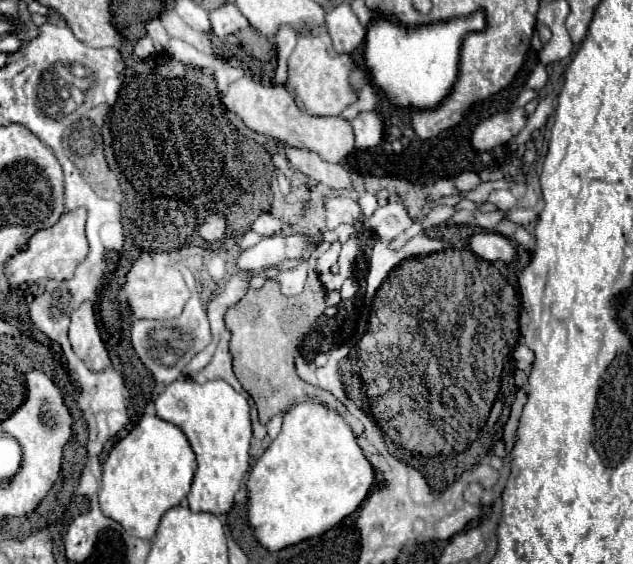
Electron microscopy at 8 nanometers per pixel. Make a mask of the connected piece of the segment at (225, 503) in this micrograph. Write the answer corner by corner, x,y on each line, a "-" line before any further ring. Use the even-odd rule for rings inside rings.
177,379
155,399
155,411
161,419
185,433
195,453
197,471
187,495
191,511
227,513
233,507
233,497
249,469
251,417
247,399
227,385
227,381
195,383
191,379

